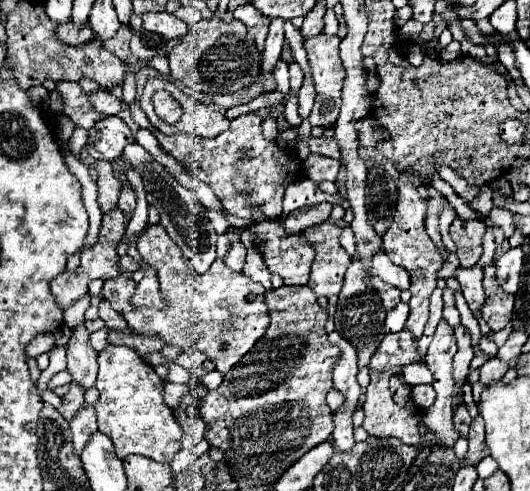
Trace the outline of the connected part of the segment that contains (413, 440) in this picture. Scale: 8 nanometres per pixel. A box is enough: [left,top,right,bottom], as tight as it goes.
[362,367,420,445]

